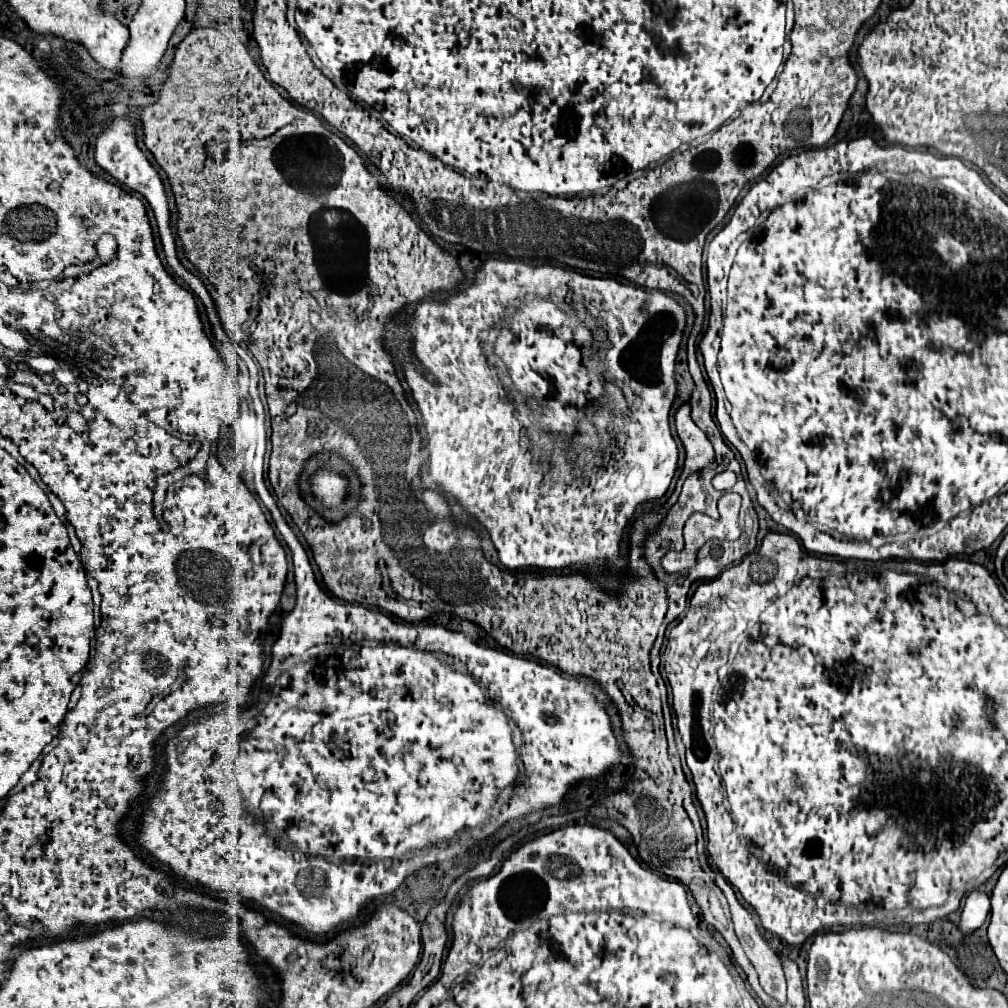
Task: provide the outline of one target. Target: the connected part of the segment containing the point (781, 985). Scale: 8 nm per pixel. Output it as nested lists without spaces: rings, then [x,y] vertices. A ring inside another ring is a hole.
[[[722,876],[716,878],[716,884],[722,888],[724,896],[728,898],[738,940],[740,940],[748,960],[752,962],[752,966],[756,968],[756,972],[760,976],[760,986],[764,988],[764,992],[768,996],[772,996],[780,1004],[786,1004],[786,978],[784,978],[780,958],[776,956],[776,952],[772,952],[768,942],[760,936],[752,914],[738,902],[732,884],[726,882]]]

